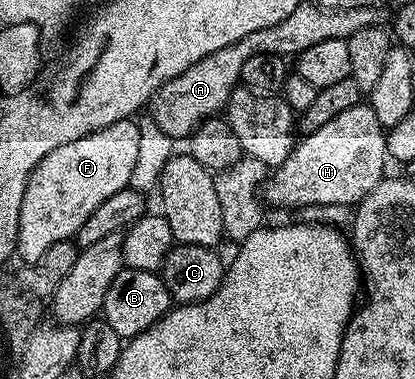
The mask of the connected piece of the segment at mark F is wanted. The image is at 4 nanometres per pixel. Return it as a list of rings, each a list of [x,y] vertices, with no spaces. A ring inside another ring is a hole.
[[[126,118],[49,152],[49,156],[33,168],[29,184],[25,184],[17,236],[18,257],[23,257],[27,264],[41,260],[53,244],[74,239],[81,224],[85,224],[109,196],[128,189],[139,144],[137,121]]]

